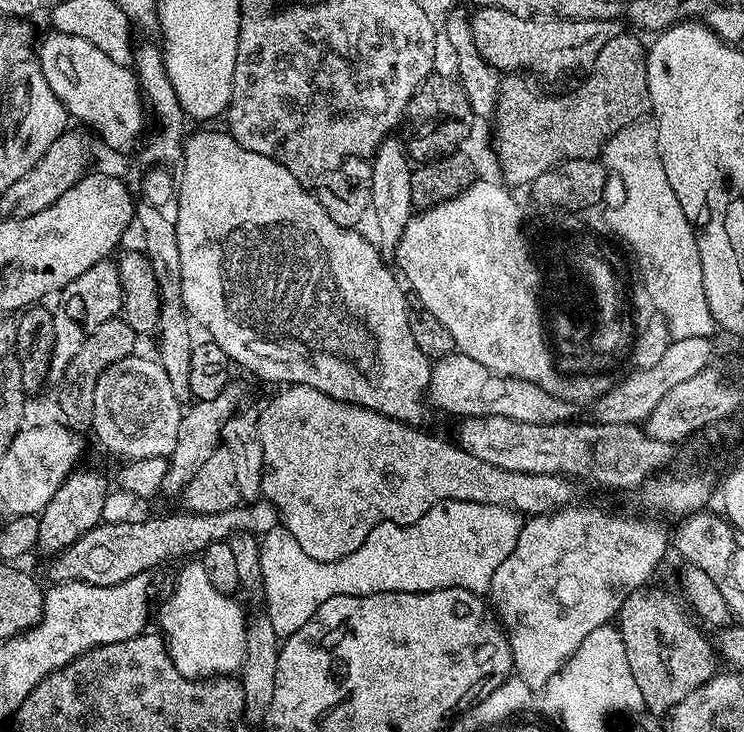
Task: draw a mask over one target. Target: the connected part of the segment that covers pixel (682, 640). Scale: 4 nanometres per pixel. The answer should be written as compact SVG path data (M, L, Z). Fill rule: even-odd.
M645 586L628 595L620 607L618 627L626 646L626 662L630 662L630 674L634 674L634 682L638 682L644 708L667 714L689 692L701 688L710 679L717 671L717 657L713 641L707 640L688 621L689 613L676 605L670 593L652 587Z

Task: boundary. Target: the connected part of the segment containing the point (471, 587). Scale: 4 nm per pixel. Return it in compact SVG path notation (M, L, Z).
M444 500L441 504L429 507L422 518L412 524L395 524L387 520L385 524L374 526L370 534L350 554L334 562L318 562L294 542L294 538L283 526L270 530L260 540L260 561L262 562L262 597L268 606L266 614L270 618L270 626L274 626L274 634L287 638L302 630L310 618L314 618L314 610L322 606L322 602L335 596L369 596L379 592L429 592L439 588L461 588L467 592L484 594L488 592L490 582L494 578L494 570L510 558L510 550L518 542L518 534L522 530L524 520L521 513L513 508L503 508L482 502L466 502L465 500Z

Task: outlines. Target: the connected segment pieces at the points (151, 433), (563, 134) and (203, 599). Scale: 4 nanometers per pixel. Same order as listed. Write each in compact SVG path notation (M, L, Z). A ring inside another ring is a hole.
M133 354L114 362L102 373L94 390L94 418L91 431L96 432L100 444L109 448L116 456L124 456L125 461L144 458L171 457L178 442L178 426L182 415L178 390L170 382L166 370L155 359L147 360L141 354Z
M621 34L606 42L598 70L569 96L539 96L520 74L501 79L494 113L494 149L505 185L531 185L563 160L597 159L604 143L618 130L649 115L646 44L636 36Z
M199 562L185 563L176 576L176 585L168 601L160 608L160 628L167 646L168 657L174 662L178 674L187 680L201 681L228 678L244 667L246 654L246 612L226 596L210 586L206 570Z

